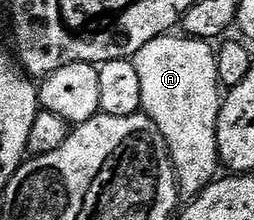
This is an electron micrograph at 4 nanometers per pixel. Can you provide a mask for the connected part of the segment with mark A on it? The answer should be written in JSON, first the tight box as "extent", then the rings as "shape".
{"extent":[134,35,222,199],"shape":[[[165,35],[146,43],[146,47],[136,53],[134,64],[138,83],[142,83],[141,110],[162,131],[176,168],[176,182],[180,184],[181,194],[191,199],[217,180],[216,169],[221,168],[216,124],[222,104],[222,86],[216,70],[216,49],[207,41],[193,41],[183,35]]]}

